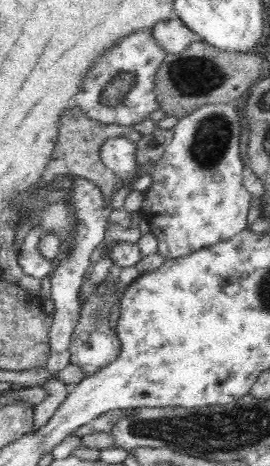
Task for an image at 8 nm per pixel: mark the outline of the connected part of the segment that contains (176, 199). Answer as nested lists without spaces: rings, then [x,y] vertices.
[[[236,103],[204,105],[179,118],[173,127],[173,136],[161,159],[143,169],[150,176],[152,185],[144,191],[139,213],[150,225],[149,232],[158,240],[157,252],[164,259],[190,255],[195,251],[212,247],[232,239],[246,229],[250,211],[251,193],[244,187],[243,167],[240,158],[240,137],[242,137],[240,113]]]

